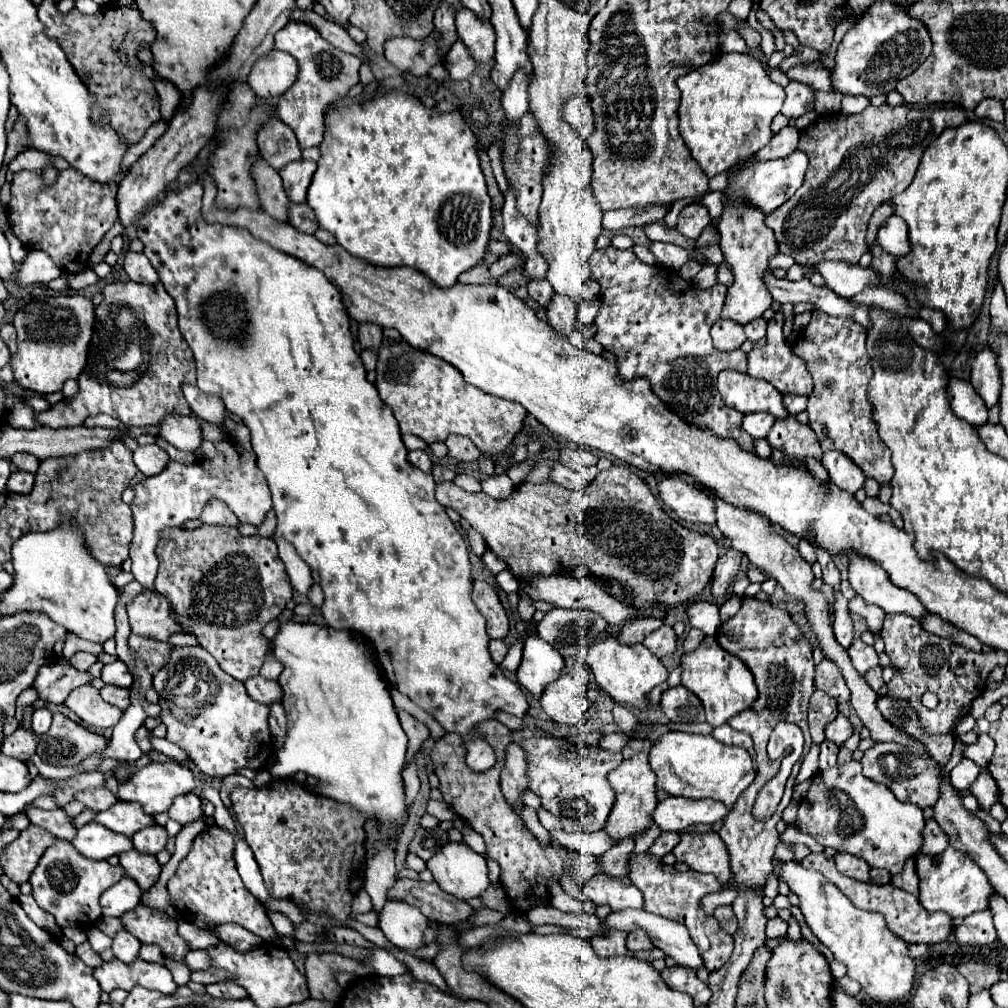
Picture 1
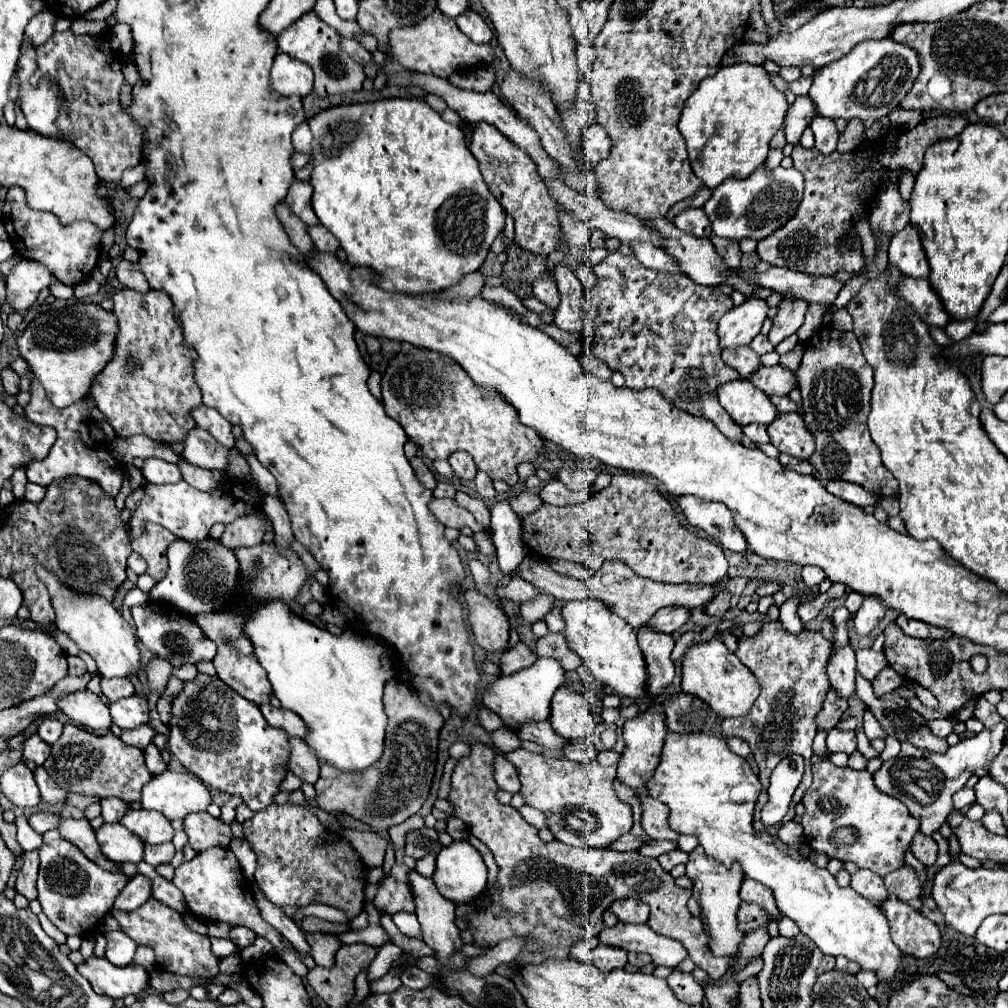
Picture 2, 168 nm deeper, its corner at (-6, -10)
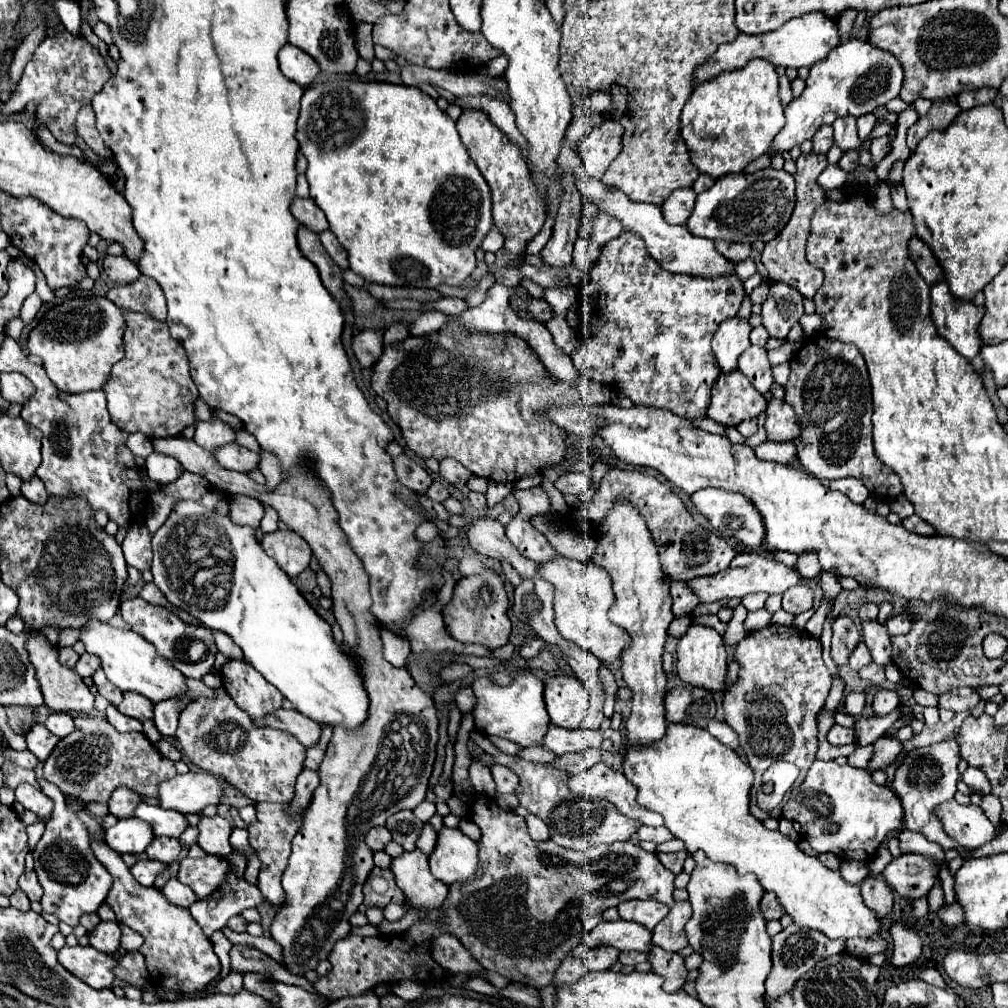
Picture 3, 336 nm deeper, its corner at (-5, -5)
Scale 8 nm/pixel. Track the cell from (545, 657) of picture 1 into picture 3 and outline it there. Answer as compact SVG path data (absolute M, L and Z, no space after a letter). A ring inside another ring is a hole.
M531 673L517 675L507 687L495 685L489 677L479 677L473 683L477 705L473 709L475 729L483 735L497 735L509 739L521 747L541 747L549 729L549 715L543 701L543 681Z

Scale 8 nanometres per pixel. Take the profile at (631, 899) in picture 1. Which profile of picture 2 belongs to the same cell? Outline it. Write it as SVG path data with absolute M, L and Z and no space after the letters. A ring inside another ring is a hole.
M632 898L612 902L610 912L616 914L616 918L620 922L628 922L628 924L644 924L648 920L648 914L650 914L650 910L644 902L636 902Z

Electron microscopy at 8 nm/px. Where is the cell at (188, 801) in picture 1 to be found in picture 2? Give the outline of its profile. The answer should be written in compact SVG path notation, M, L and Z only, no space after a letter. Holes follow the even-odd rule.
M208 812L188 814L184 818L184 832L188 834L190 846L196 852L202 852L202 850L212 848L212 846L228 848L228 844L232 840L230 826L222 824L220 818L214 818Z

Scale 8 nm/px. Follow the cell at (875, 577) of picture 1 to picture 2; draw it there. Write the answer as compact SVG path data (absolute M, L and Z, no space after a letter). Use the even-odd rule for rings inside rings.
M864 598L860 610L854 614L854 626L858 630L858 634L866 636L870 634L878 622L886 616L888 606L884 606L884 602L876 602L876 598Z

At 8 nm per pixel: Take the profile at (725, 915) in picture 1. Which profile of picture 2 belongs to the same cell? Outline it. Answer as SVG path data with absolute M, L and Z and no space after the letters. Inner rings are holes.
M742 902L740 910L738 910L738 926L742 932L748 932L748 930L764 924L764 920L766 920L766 912L760 906Z

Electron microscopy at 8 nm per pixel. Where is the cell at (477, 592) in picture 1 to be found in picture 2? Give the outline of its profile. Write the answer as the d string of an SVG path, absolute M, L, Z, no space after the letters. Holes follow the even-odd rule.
M466 590L468 626L476 642L488 652L502 652L508 646L508 616L478 590Z

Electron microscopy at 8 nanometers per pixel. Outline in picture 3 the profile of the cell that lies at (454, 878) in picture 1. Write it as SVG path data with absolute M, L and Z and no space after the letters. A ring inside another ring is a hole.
M443 827L439 831L437 845L429 855L431 873L445 885L465 881L475 873L477 859L477 843L463 835L459 829Z

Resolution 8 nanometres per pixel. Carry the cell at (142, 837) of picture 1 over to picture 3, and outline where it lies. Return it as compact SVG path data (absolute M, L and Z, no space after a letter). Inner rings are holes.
M155 837L145 853L149 855L149 859L163 861L163 863L175 863L179 859L179 851L181 851L179 839L175 839L175 837Z

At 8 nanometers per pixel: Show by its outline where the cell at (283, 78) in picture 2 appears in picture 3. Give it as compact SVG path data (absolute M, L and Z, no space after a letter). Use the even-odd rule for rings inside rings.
M289 43L279 51L279 69L287 79L295 81L301 87L309 87L319 73L319 65L315 65L315 59Z

